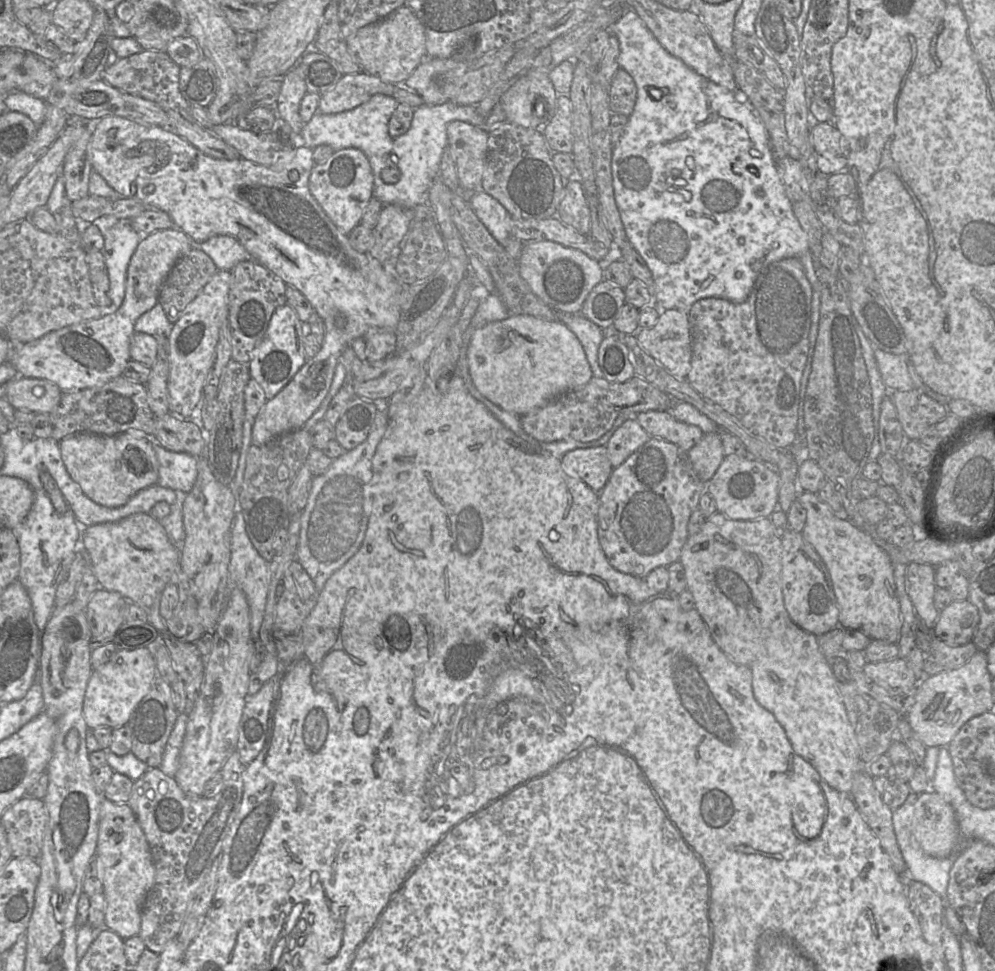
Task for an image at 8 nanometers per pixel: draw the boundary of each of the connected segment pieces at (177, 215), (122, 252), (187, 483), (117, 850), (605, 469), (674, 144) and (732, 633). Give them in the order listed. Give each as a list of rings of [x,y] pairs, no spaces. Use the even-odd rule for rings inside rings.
[[[117,116],[103,117],[98,120],[94,125],[89,144],[93,171],[101,175],[109,186],[122,198],[134,198],[141,201],[150,209],[166,212],[171,217],[174,227],[183,231],[194,244],[200,244],[218,235],[233,236],[252,256],[252,259],[280,277],[286,285],[293,286],[299,290],[309,300],[314,311],[323,319],[326,333],[321,350],[314,357],[305,362],[296,375],[275,397],[265,403],[253,422],[252,444],[264,445],[283,433],[303,427],[305,422],[315,413],[326,397],[333,381],[337,364],[340,362],[340,357],[344,349],[349,346],[355,338],[365,337],[371,328],[392,328],[396,331],[401,314],[401,292],[403,284],[395,276],[388,273],[384,269],[383,264],[371,257],[368,253],[360,253],[354,250],[350,245],[348,237],[333,224],[311,195],[308,182],[311,170],[315,165],[312,158],[313,149],[302,144],[294,146],[286,158],[283,158],[272,166],[259,165],[241,158],[237,160],[215,159],[203,154],[168,127],[141,125]]]
[[[116,220],[104,232],[105,270],[109,277],[109,298],[111,305],[104,309],[104,315],[114,313],[125,297],[127,268],[142,235],[136,232],[129,220]]]
[[[154,440],[153,446],[159,462],[157,485],[172,489],[181,496],[188,494],[196,482],[200,458],[169,451]]]
[[[102,798],[99,814],[97,859],[101,863],[103,893],[106,899],[105,928],[114,931],[123,940],[138,936],[141,929],[142,908],[155,881],[155,866],[146,836],[127,803],[115,803]]]
[[[606,445],[568,451],[560,461],[566,474],[581,480],[596,493],[604,488],[613,470]]]
[[[627,6],[622,16],[608,28],[608,31],[619,41],[620,54],[618,62],[620,68],[626,70],[632,76],[637,87],[637,99],[633,112],[628,117],[628,122],[619,141],[613,145],[611,168],[615,201],[629,243],[640,254],[651,271],[655,283],[655,303],[661,308],[660,311],[679,309],[690,312],[696,302],[712,297],[727,299],[737,303],[743,302],[748,298],[755,278],[763,267],[783,258],[797,257],[803,265],[807,279],[813,283],[812,296],[814,296],[812,298],[807,359],[808,357],[813,358],[820,320],[820,283],[818,287],[816,268],[807,236],[790,207],[770,146],[770,138],[763,121],[756,113],[756,109],[750,103],[739,102],[734,92],[699,75],[681,59],[671,55],[657,41],[637,13]]]
[[[716,512],[709,517],[701,530],[688,537],[679,562],[683,565],[687,579],[687,589],[695,599],[695,608],[707,624],[711,635],[718,646],[738,664],[748,667],[752,675],[752,689],[757,702],[773,714],[783,727],[794,750],[807,761],[833,789],[849,794],[853,785],[855,775],[863,769],[867,769],[859,756],[859,747],[854,729],[849,721],[845,706],[837,691],[836,683],[828,666],[826,657],[820,651],[817,636],[803,630],[795,624],[786,611],[781,586],[782,570],[782,533],[776,528],[770,517],[751,521],[738,521],[729,519],[725,515]]]

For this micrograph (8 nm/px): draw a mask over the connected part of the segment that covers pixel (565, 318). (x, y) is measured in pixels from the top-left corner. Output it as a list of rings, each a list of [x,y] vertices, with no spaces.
[[[580,313],[562,314],[559,321],[566,325],[580,341],[585,351],[593,377],[603,378],[603,373],[598,363],[598,349],[606,335],[606,330],[603,330]]]

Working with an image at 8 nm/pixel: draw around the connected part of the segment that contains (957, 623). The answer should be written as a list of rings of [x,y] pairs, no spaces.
[[[969,600],[951,601],[939,612],[932,633],[949,646],[960,646],[972,640],[978,622],[978,609]]]

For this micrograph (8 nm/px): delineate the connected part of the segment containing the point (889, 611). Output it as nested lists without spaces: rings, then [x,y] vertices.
[[[801,491],[796,500],[807,511],[806,523],[801,533],[829,571],[830,584],[839,610],[839,626],[859,630],[870,639],[897,643],[902,618],[893,566],[888,554],[864,530],[847,519],[838,518],[816,493]]]

